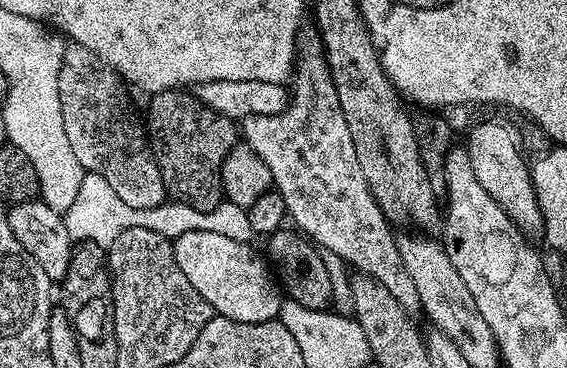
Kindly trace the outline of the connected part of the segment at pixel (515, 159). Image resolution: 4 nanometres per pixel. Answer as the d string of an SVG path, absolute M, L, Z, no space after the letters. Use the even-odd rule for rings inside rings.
M477 122L469 130L467 149L471 156L471 168L475 168L475 177L479 184L487 188L490 196L499 203L503 212L511 216L513 223L526 236L540 235L544 231L543 216L539 200L535 196L531 170L521 159L521 150L513 139L513 134L501 122Z

